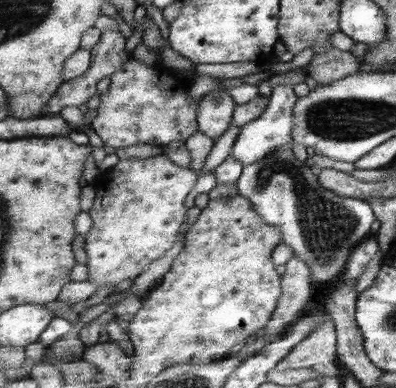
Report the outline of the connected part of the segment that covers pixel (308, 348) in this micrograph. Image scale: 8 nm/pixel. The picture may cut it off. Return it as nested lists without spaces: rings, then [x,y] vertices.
[[[325,310],[325,322],[301,341],[286,358],[277,363],[279,370],[313,367],[338,361],[338,333],[331,313]]]

